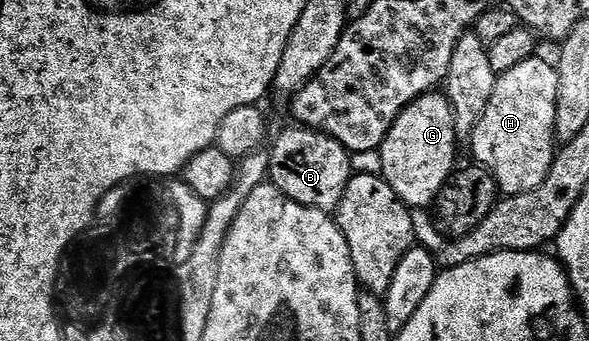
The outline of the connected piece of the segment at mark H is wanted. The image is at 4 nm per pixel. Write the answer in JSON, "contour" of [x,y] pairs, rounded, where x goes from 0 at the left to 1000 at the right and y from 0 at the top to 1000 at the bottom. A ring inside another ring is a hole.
{"contour":[[[898,167],[883,196],[847,223],[835,290],[829,290],[829,314],[795,419],[812,469],[806,475],[839,516],[847,557],[862,578],[917,551],[944,457],[947,205],[917,167]]]}

